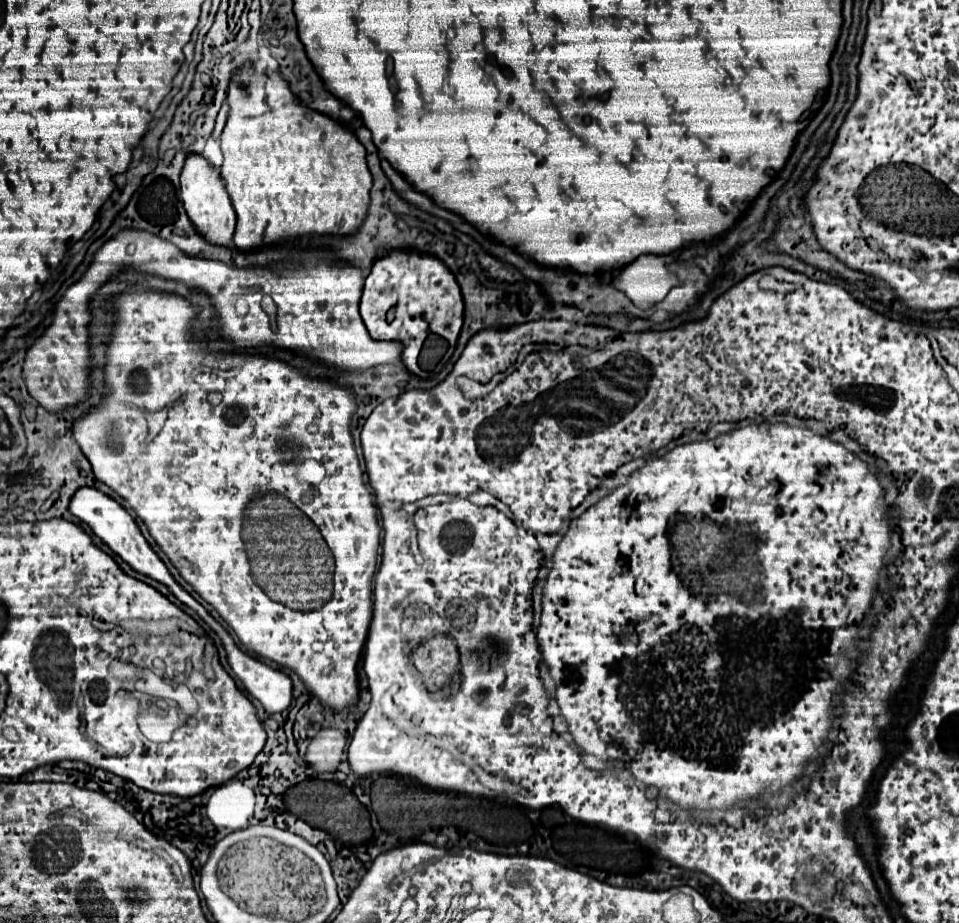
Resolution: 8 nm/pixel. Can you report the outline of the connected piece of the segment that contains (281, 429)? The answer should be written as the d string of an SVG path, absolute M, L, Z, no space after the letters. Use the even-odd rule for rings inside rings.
M135 289L135 291L125 291L123 295L119 295L117 299L115 299L115 309L117 309L117 319L119 319L119 323L113 327L113 335L111 335L111 341L109 341L109 345L107 345L107 367L105 367L105 381L107 381L107 385L109 385L109 395L107 395L107 399L105 399L105 405L103 407L99 407L97 411L93 411L93 413L89 413L89 415L85 415L85 417L81 417L81 419L77 419L75 421L75 425L73 425L73 435L75 435L75 439L77 439L77 443L79 443L79 447L81 447L81 451L85 453L85 457L89 459L89 463L91 463L91 467L93 467L93 473L95 473L95 477L99 479L99 481L103 481L105 485L109 485L113 491L117 491L127 503L129 503L129 507L143 519L143 523L147 525L147 529L149 529L149 533L151 533L151 537L155 539L155 543L161 547L161 551L169 557L169 561L177 567L177 571L179 571L179 575L193 587L193 591L195 593L199 593L201 595L201 599L203 601L207 601L219 615L221 615L221 619L225 619L225 623L235 631L235 635L239 637L239 641L247 647L247 649L251 649L251 651L255 651L257 655L261 655L261 657L265 657L265 659L271 659L271 661L275 661L275 663L279 663L279 665L283 665L283 667L289 667L289 669L293 669L301 679L303 679L303 683L309 687L309 691L323 703L323 705L327 705L327 707L331 707L331 709L345 709L345 707L349 707L349 705L353 705L355 703L355 699L357 699L357 673L355 673L355 665L357 665L357 661L359 661L359 655L361 655L361 649L363 649L363 645L365 645L365 639L367 639L367 631L369 631L369 623L371 623L371 613L373 613L373 576L377 572L377 559L378 559L378 551L379 551L379 535L381 535L381 527L379 527L379 517L378 510L375 507L374 497L372 496L371 490L368 485L363 481L363 471L361 471L361 467L359 467L359 459L357 459L357 453L355 453L355 447L353 447L353 437L351 437L351 431L349 431L349 421L351 421L351 415L355 413L355 409L357 409L357 401L355 401L355 397L353 397L353 393L351 391L347 391L347 389L341 389L341 387L337 387L337 385L331 385L331 383L325 383L325 381L317 381L317 379L309 379L309 377L305 377L305 375L301 375L297 369L293 369L293 367L289 367L289 365L285 365L283 361L277 361L277 359L269 359L269 357L261 357L261 355L249 355L249 357L245 357L245 355L213 355L213 353L207 353L207 351L203 351L201 347L203 347L203 343L199 343L199 341L191 341L191 337L189 337L189 327L191 327L191 323L193 323L193 319L195 319L195 307L187 301L187 299L183 299L183 297L179 297L179 295L169 295L169 293L153 293L153 291L141 291L141 289ZM231 367L235 367L237 369L237 375L233 377L233 379L223 379L223 377L213 377L213 371L229 371ZM211 391L219 391L221 395L223 395L223 401L219 403L219 405L211 405L209 401L207 401L207 395L211 393ZM169 405L173 405L171 409L169 409L169 417L167 417L167 421L165 421L165 425L163 425L163 429L157 433L157 435L153 435L151 437L151 433L149 433L149 421L147 421L147 417L151 415L151 413L157 413L157 411L161 411L161 409L165 409L165 407L169 407ZM267 493L277 493L277 495L283 495L283 497L287 497L295 507L299 507L317 527L319 527L319 531L321 531L321 535L323 535L323 539L327 541L327 545L329 545L329 549L331 549L331 553L333 553L333 557L335 557L335 577L333 577L333 595L331 595L331 599L321 607L321 609L313 609L313 611L293 611L293 609L289 609L289 607L285 607L285 605L281 605L281 603L275 603L275 601L271 601L257 585L255 585L255 581L253 581L253 577L251 577L251 567L249 567L249 559L247 559L247 553L245 553L245 543L243 543L243 539L241 539L241 527L243 527L243 517L245 517L245 509L253 503L253 501L257 501L257 499L261 499L263 495L267 495Z

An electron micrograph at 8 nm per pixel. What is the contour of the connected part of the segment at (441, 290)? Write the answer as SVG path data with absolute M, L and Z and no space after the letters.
M393 251L373 263L361 297L361 317L373 339L399 341L403 345L401 363L415 375L419 369L417 357L431 333L441 335L451 345L457 343L463 325L463 299L455 277L439 259L413 251Z

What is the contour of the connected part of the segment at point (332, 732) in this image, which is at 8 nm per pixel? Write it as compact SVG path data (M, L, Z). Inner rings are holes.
M337 727L321 729L309 743L305 763L317 773L335 773L339 763L345 761L347 737Z

